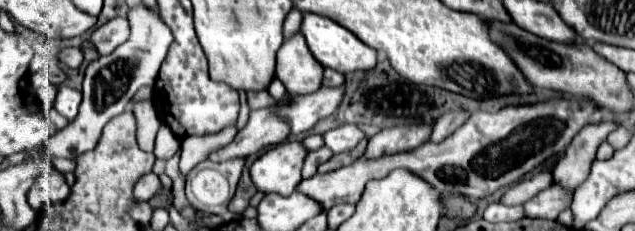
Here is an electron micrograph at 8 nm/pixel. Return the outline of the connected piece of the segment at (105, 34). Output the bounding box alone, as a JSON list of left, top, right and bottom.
[90,18,129,55]

